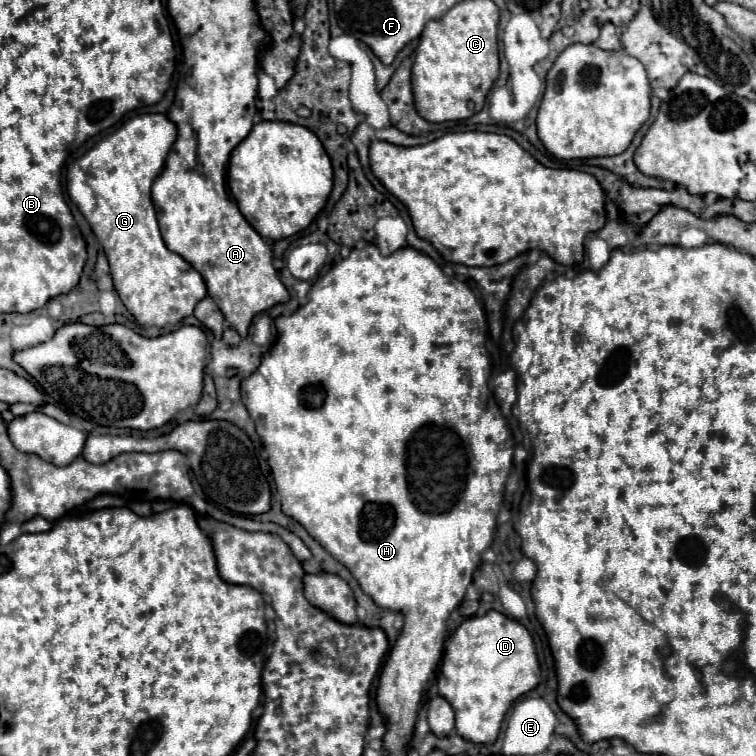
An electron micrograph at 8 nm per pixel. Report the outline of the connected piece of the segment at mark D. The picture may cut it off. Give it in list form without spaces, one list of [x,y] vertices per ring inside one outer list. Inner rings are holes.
[[[489,610],[485,616],[467,618],[449,638],[441,660],[437,690],[455,710],[459,736],[475,744],[493,744],[513,700],[533,690],[539,680],[541,670],[531,634],[519,622],[497,610]]]

